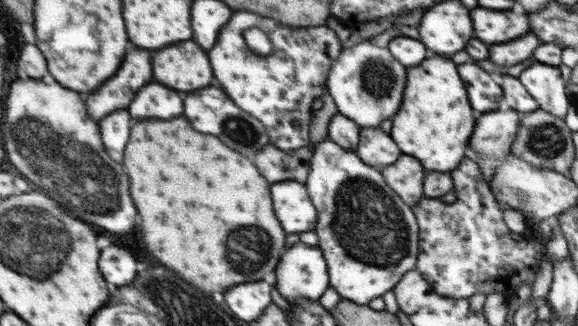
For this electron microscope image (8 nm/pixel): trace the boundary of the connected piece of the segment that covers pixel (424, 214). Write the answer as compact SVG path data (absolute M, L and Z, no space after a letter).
M463 159L463 165L452 171L454 189L457 200L447 203L447 199L427 198L423 203L417 204L417 216L419 219L419 231L421 232L421 249L417 270L421 272L423 279L429 282L432 290L440 296L453 299L470 299L475 294L508 293L517 295L517 289L521 282L533 284L537 277L539 263L543 261L543 253L538 250L538 243L529 243L521 234L511 233L503 221L501 209L487 187L487 181L483 178L481 168L477 161Z

